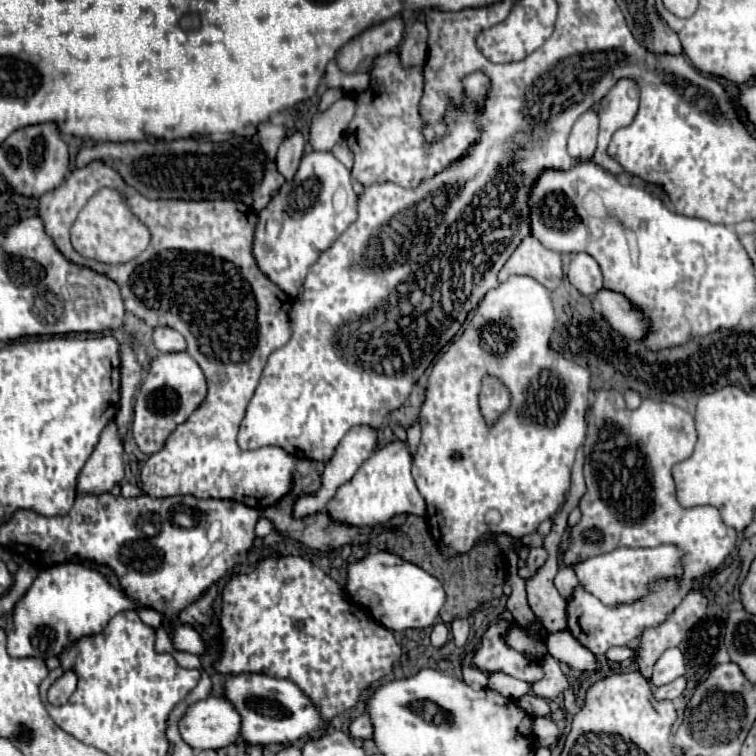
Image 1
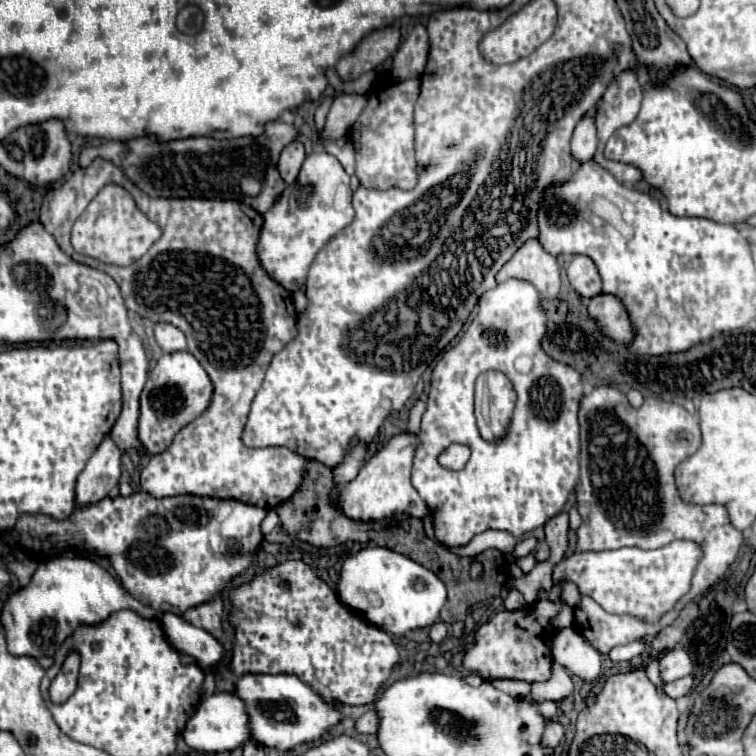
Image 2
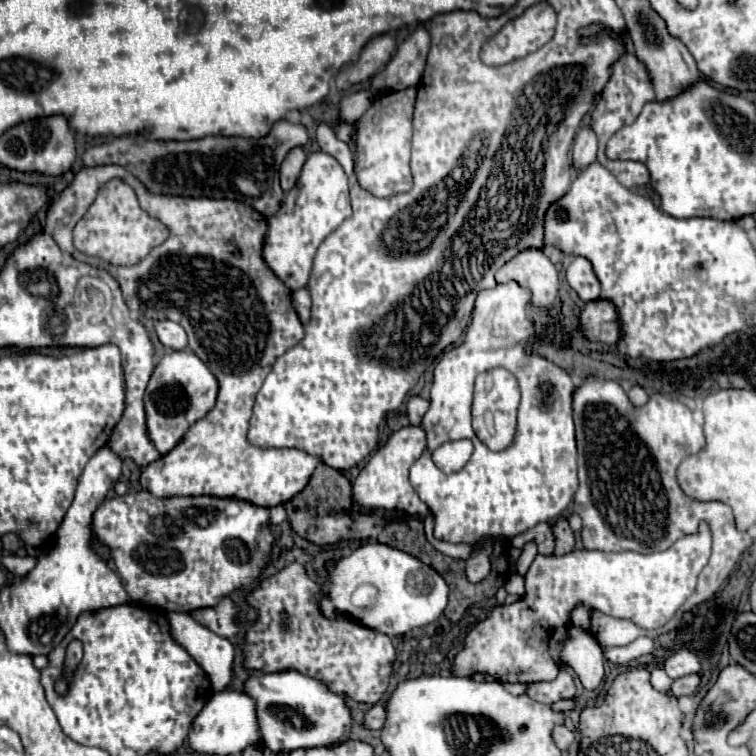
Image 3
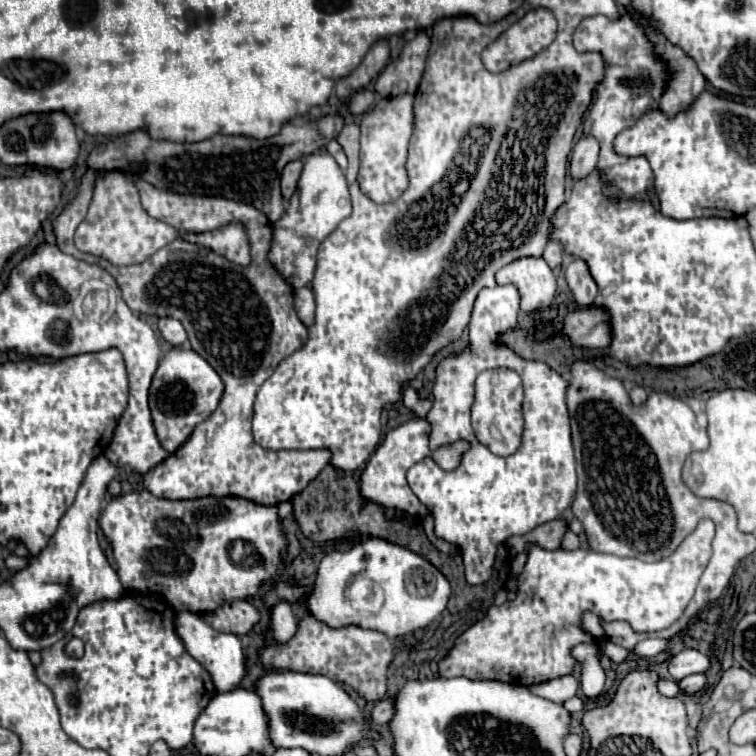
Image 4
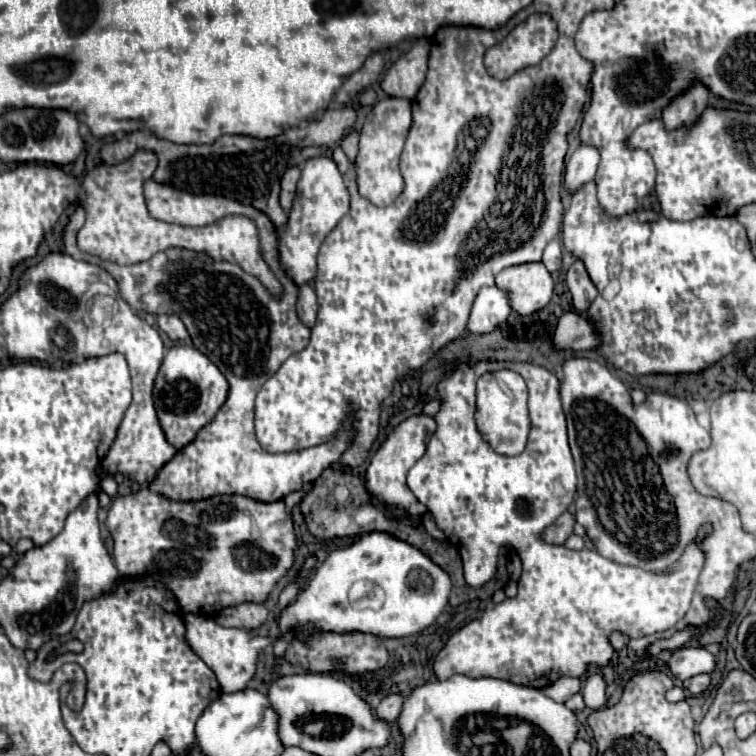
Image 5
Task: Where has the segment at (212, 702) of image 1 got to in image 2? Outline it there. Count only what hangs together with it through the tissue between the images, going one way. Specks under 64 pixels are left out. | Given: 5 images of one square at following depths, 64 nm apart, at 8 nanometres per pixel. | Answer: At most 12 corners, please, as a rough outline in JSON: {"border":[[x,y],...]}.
{"border":[[204,698],[182,730],[196,752],[228,752],[250,738],[244,702]]}

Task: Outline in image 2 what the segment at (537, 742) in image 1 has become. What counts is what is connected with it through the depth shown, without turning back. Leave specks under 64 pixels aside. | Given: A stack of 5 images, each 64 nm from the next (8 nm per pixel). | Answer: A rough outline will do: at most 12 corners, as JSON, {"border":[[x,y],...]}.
{"border":[[548,720],[542,744],[556,748],[564,740],[564,728],[556,720]]}

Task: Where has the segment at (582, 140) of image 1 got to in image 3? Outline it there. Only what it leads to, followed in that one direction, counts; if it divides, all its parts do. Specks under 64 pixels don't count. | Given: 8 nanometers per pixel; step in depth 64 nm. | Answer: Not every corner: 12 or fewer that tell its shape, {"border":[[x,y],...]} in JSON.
{"border":[[590,126],[574,138],[574,166],[596,160],[598,140]]}

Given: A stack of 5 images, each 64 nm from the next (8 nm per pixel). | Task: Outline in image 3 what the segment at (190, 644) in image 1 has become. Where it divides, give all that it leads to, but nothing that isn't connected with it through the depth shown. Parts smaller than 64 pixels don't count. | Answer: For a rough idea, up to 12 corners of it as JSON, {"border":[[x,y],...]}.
{"border":[[168,612],[170,634],[208,674],[232,680],[234,646],[190,614]]}

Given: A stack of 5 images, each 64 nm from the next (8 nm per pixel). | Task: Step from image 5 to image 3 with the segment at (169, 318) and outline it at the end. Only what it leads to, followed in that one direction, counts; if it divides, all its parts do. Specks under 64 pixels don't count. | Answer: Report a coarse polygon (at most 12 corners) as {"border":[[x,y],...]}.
{"border":[[172,320],[156,322],[158,340],[168,350],[188,346],[184,328]]}

